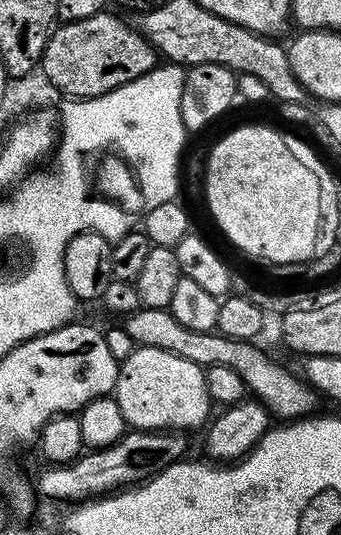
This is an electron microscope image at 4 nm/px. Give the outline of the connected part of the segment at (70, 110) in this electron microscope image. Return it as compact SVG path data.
M160 64L157 65L156 69L146 72L146 76L142 76L138 80L130 80L97 98L65 101L64 111L61 109L58 114L58 132L68 132L68 138L58 138L58 154L60 150L60 154L64 158L88 160L88 150L100 150L100 146L116 146L116 142L120 142L120 150L124 150L123 160L135 175L136 183L144 197L145 207L173 201L177 197L176 193L180 190L180 157L184 154L184 137L186 137L186 131L182 124L182 84L184 83L185 73L185 67L179 64Z

